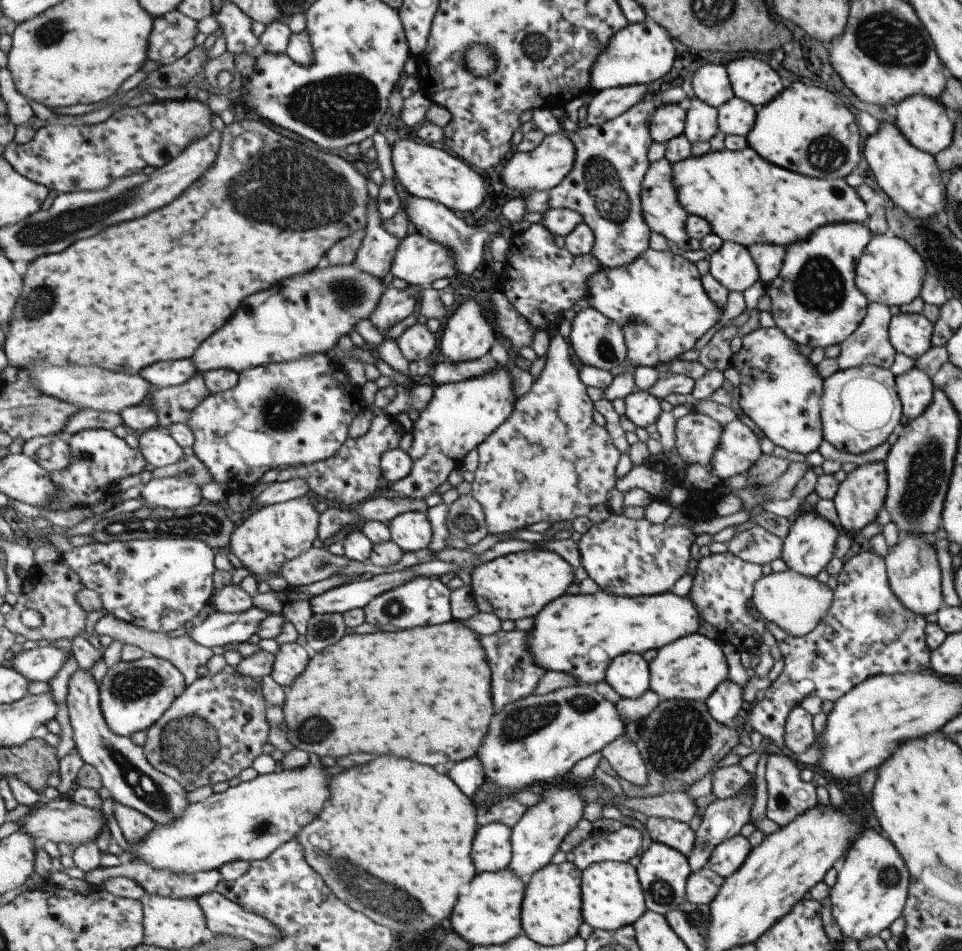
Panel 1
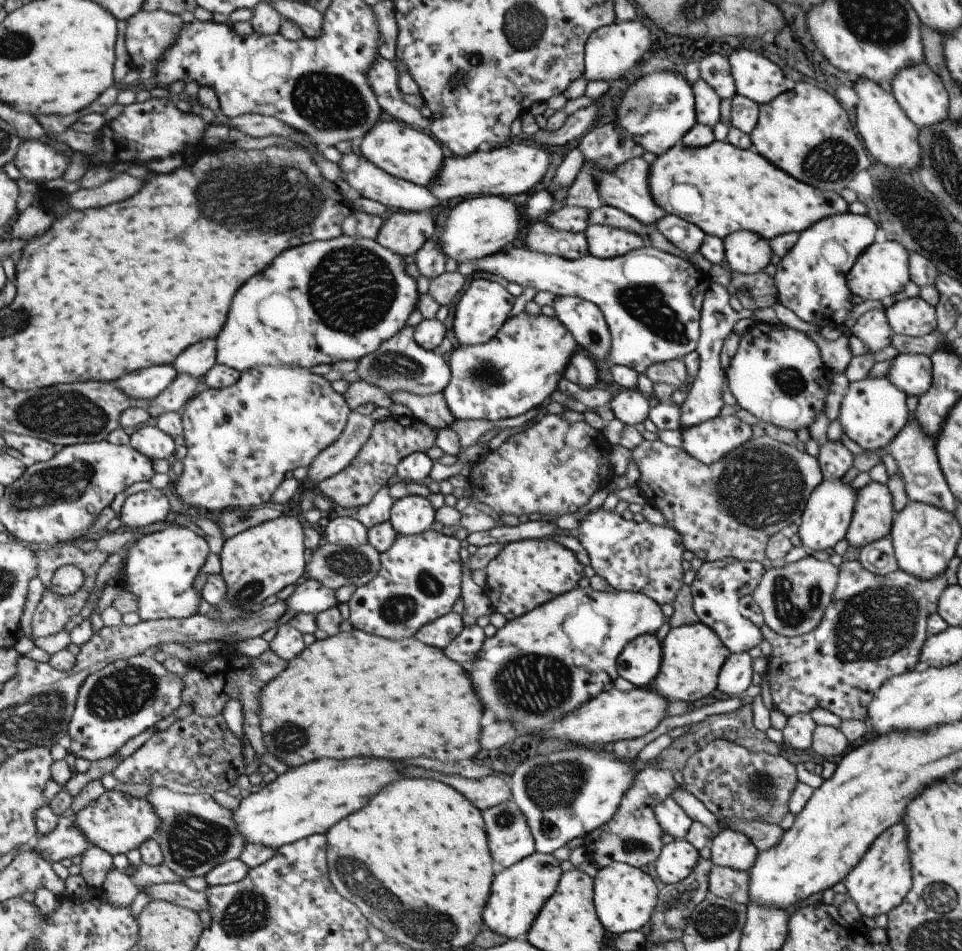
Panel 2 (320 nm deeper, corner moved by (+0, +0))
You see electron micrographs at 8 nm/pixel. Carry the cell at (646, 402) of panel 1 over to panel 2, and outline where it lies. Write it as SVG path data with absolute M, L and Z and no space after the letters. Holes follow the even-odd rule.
M625 389L612 396L608 402L615 419L620 420L624 425L633 425L643 422L648 418L650 411L647 403L649 396L635 389Z

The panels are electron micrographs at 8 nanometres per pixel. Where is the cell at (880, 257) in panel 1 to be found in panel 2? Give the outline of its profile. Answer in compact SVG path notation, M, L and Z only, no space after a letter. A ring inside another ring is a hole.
M895 241L871 243L856 259L846 274L846 285L852 295L864 300L881 300L899 292L908 280L908 252Z

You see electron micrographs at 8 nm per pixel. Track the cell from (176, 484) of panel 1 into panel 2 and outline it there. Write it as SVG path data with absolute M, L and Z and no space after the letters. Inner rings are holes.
M161 489L138 491L127 497L120 510L119 519L123 528L145 529L158 522L171 518L171 500Z

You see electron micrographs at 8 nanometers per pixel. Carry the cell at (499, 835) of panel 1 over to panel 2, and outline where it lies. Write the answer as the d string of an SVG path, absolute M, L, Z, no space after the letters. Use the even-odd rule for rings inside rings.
M514 800L485 809L482 813L486 819L486 831L490 836L490 849L497 873L535 851L533 834Z

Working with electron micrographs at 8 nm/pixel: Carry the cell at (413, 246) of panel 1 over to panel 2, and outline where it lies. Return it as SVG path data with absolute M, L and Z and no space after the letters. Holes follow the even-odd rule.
M497 195L470 198L463 200L449 212L440 241L448 257L457 263L474 261L495 254L503 250L507 244L517 242L519 206L509 198L500 198Z

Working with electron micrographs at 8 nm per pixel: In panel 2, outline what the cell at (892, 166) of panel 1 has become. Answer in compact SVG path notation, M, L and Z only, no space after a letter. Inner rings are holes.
M859 77L852 83L852 89L857 96L855 106L855 128L866 151L879 162L891 168L907 169L913 172L918 165L920 148L918 129L899 108L887 86L873 82L868 78Z

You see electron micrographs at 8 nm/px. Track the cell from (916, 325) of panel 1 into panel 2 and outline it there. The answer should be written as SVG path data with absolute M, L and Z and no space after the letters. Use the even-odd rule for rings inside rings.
M919 296L895 301L884 309L884 313L893 333L922 337L935 332L934 306L927 304Z

